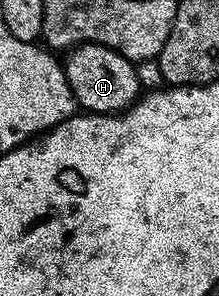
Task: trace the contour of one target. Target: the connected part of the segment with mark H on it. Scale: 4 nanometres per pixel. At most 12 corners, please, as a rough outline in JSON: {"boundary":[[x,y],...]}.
{"boundary":[[102,44],[64,57],[85,112],[124,112],[142,95],[134,61]]}

